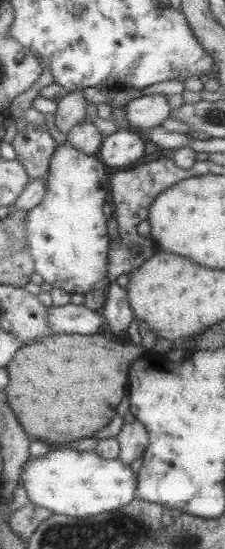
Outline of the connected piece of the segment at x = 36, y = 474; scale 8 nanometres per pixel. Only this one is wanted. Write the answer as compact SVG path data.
M52 446L46 455L31 456L23 465L22 483L32 503L68 517L88 517L128 505L135 498L137 478L129 465L118 458L106 459L94 451L76 451L68 446Z

